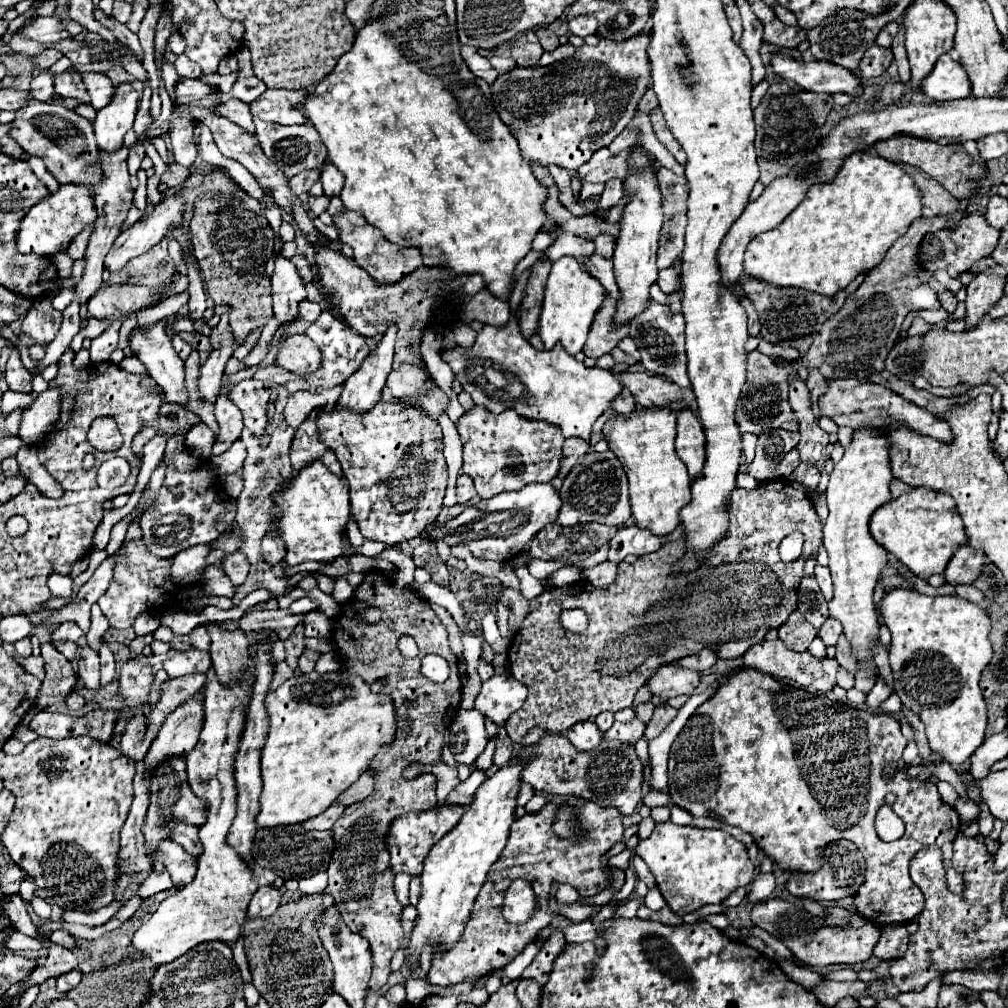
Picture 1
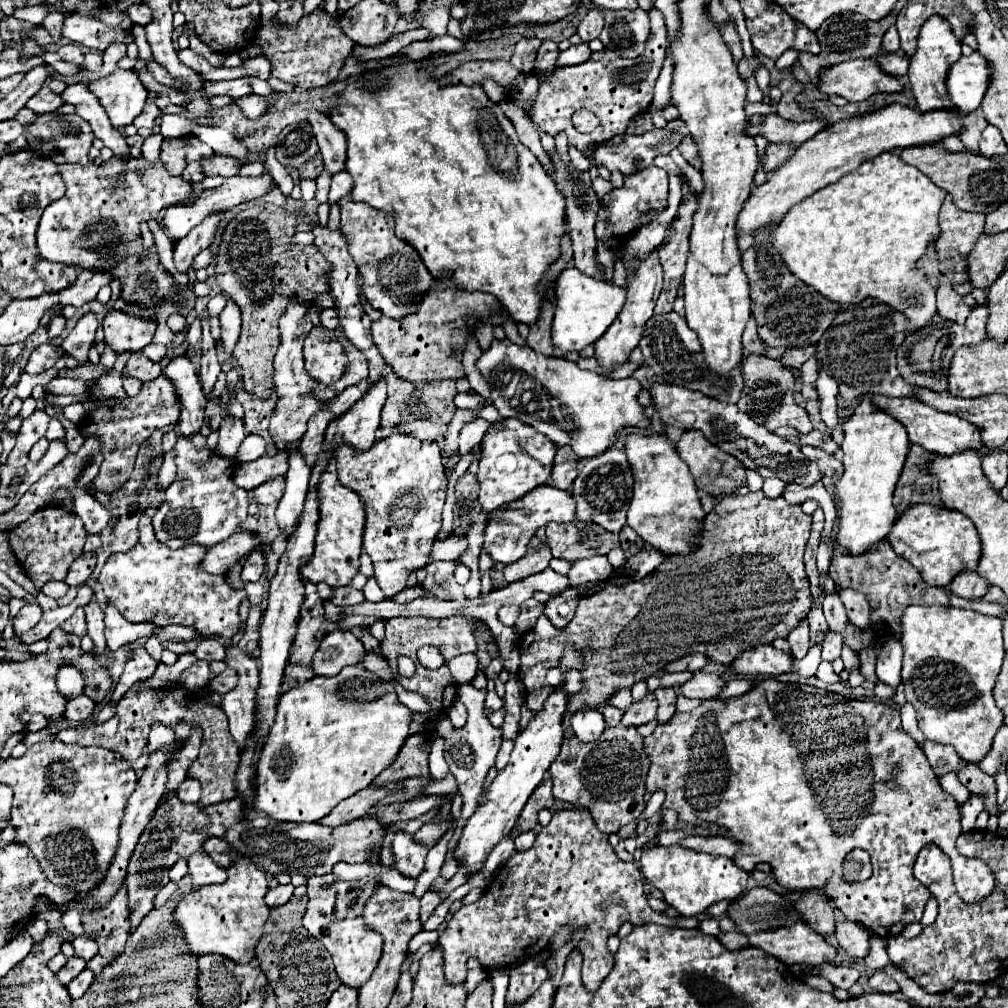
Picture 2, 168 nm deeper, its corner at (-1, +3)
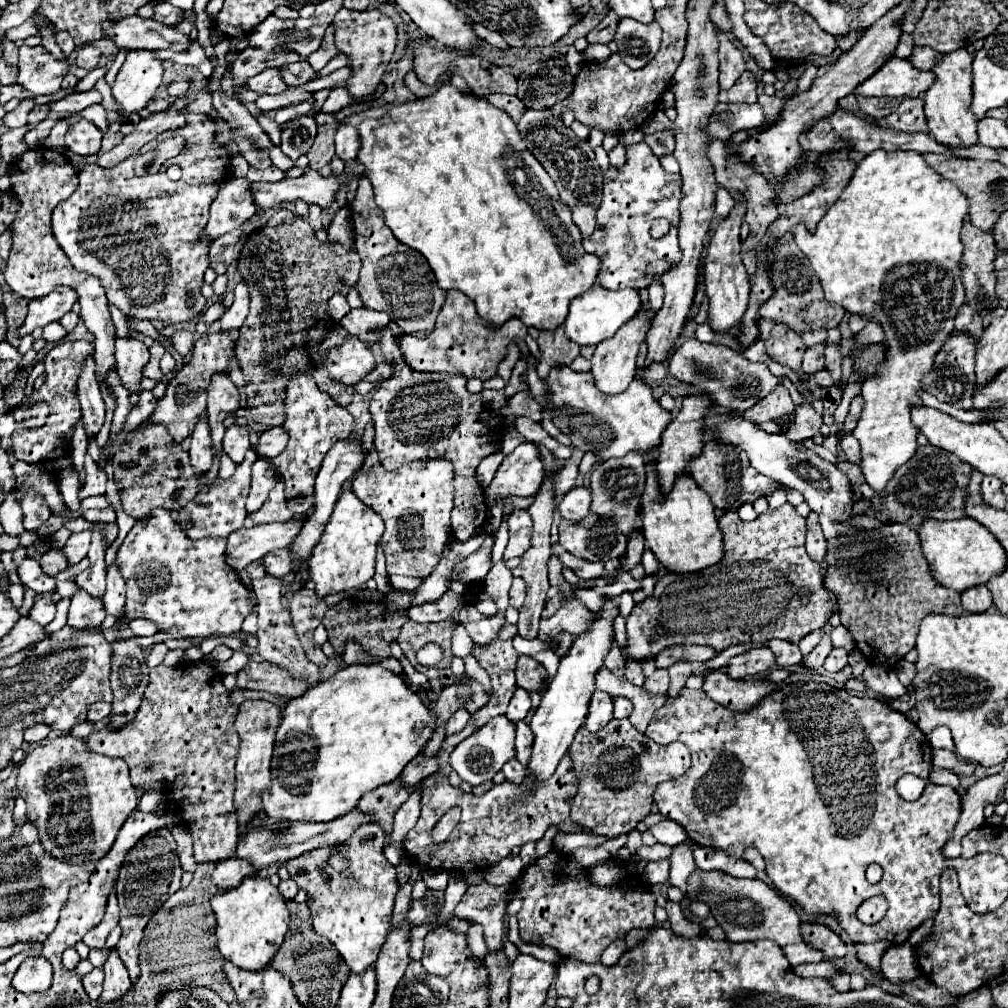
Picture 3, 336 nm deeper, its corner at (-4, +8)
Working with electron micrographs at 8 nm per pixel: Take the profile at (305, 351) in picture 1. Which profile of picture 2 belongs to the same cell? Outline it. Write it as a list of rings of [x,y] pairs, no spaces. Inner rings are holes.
[[[313,327],[304,340],[304,367],[306,372],[326,386],[338,382],[348,368],[346,350],[340,336],[328,328]]]

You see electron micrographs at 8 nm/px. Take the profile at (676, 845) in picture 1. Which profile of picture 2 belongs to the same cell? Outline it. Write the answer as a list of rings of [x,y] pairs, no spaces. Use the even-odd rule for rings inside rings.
[[[680,844],[644,850],[640,856],[640,868],[644,872],[644,878],[664,894],[668,906],[674,906],[682,916],[698,916],[710,904],[720,900],[736,900],[746,890],[746,882],[750,878],[748,872],[734,866],[732,858],[700,854],[686,850]]]

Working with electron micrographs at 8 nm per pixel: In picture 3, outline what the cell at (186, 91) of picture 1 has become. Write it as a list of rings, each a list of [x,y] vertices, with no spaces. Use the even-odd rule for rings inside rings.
[[[265,69],[265,71],[257,73],[257,75],[253,75],[251,79],[247,79],[245,89],[251,89],[251,91],[255,91],[259,95],[263,95],[263,93],[275,95],[275,93],[283,93],[287,89],[287,85],[281,79],[277,69]]]

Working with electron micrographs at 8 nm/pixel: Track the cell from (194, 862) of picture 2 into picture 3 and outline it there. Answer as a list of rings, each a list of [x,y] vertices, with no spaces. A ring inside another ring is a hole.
[[[225,859],[225,861],[217,861],[215,863],[215,869],[211,873],[211,881],[227,891],[227,889],[233,889],[241,883],[243,877],[251,875],[251,873],[257,873],[249,861],[243,861],[243,859]]]

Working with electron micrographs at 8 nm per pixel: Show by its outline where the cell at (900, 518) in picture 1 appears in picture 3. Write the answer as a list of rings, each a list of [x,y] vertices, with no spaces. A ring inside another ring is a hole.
[[[929,517],[919,525],[917,535],[921,539],[921,553],[931,567],[933,579],[959,593],[973,585],[987,583],[993,575],[999,575],[1005,569],[1003,547],[979,521],[971,517],[961,517],[957,521],[933,521]]]

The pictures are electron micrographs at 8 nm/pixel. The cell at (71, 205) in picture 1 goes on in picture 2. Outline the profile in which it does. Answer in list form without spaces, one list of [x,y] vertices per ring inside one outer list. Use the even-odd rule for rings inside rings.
[[[114,156],[102,166],[88,162],[86,166],[62,164],[58,168],[68,190],[42,214],[38,226],[40,256],[50,262],[84,270],[108,272],[114,280],[120,280],[120,296],[126,302],[136,302],[146,308],[168,300],[180,304],[184,298],[180,296],[172,274],[160,264],[156,246],[144,254],[140,224],[160,220],[162,210],[168,206],[192,202],[192,184],[180,176],[172,176],[164,166],[144,162],[142,158]],[[138,162],[140,168],[144,168],[142,176],[136,174]]]

